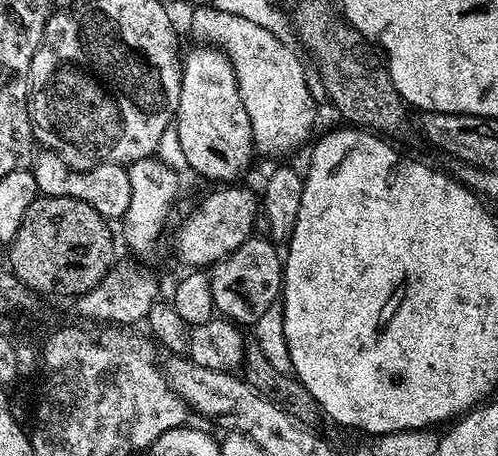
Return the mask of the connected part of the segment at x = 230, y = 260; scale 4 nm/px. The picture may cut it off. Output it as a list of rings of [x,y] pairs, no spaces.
[[[258,238],[246,239],[244,245],[240,245],[240,249],[236,249],[228,257],[221,259],[208,271],[214,310],[221,318],[228,319],[235,325],[243,325],[242,323],[253,325],[257,323],[260,317],[264,317],[264,309],[268,309],[274,303],[279,302],[282,293],[283,256],[280,254],[279,248],[269,238]]]

